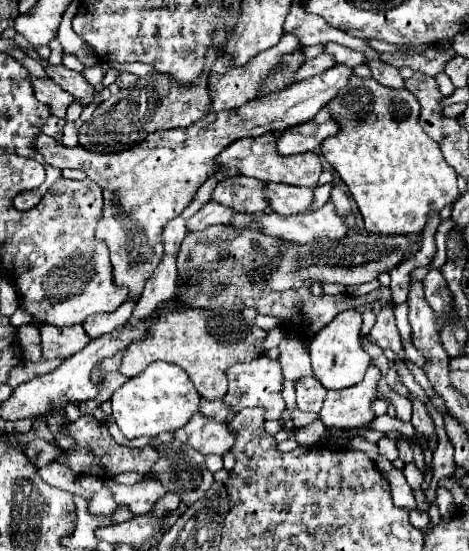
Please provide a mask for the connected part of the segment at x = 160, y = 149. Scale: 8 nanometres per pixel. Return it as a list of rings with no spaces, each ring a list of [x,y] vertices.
[[[336,64],[318,76],[294,82],[288,90],[254,98],[236,110],[226,110],[224,114],[208,114],[188,128],[148,134],[140,144],[114,154],[88,152],[82,146],[66,148],[46,134],[38,136],[36,148],[50,166],[58,170],[82,170],[90,180],[102,186],[104,216],[96,226],[96,238],[102,238],[108,246],[116,286],[126,288],[130,298],[138,298],[148,278],[162,262],[164,250],[160,238],[164,226],[182,214],[182,210],[192,202],[196,190],[210,178],[216,166],[214,158],[240,138],[256,138],[264,132],[284,132],[290,126],[312,120],[344,86],[348,86],[352,74],[354,70],[350,66]]]

